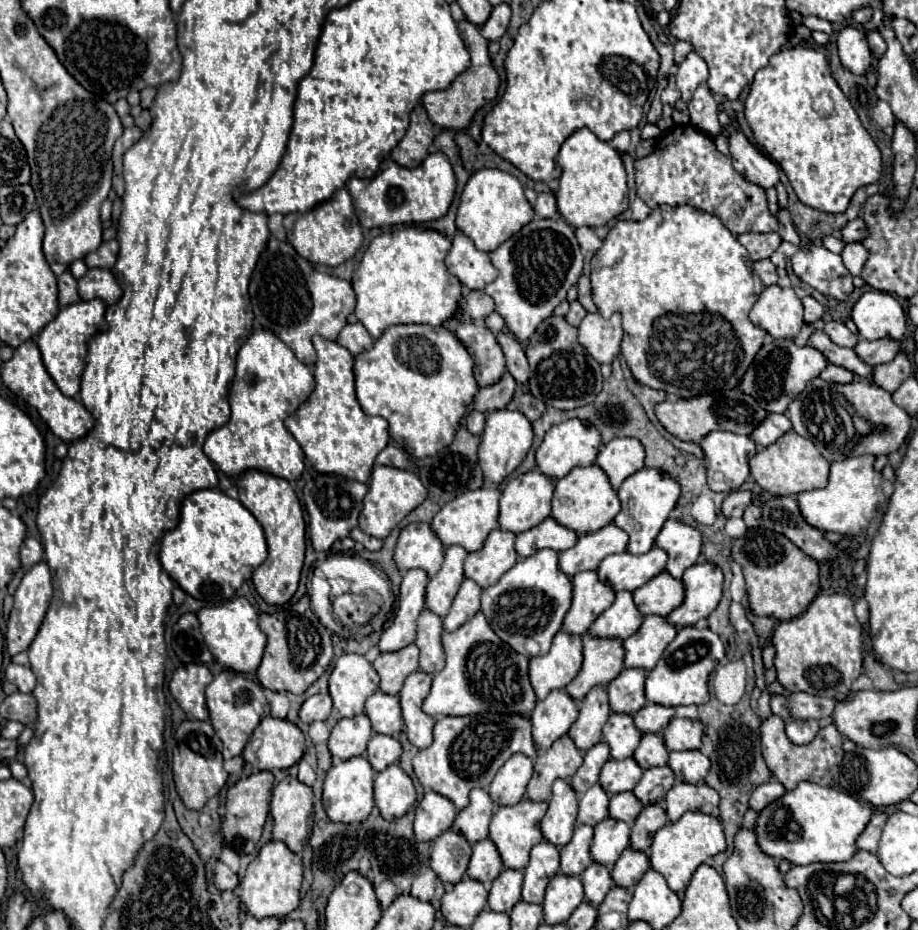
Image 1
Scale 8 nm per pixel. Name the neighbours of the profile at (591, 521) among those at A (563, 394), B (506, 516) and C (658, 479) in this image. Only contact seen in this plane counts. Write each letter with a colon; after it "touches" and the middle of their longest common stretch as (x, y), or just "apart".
A: apart
B: touches (552, 498)
C: touches (620, 505)

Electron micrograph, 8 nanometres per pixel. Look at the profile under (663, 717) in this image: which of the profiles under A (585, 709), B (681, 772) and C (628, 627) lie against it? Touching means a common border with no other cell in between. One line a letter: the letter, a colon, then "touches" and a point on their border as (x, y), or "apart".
A: apart
B: apart
C: apart

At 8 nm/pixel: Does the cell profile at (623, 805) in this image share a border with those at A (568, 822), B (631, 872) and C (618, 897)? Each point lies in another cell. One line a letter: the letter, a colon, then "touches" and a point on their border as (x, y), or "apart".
A: apart
B: apart
C: apart

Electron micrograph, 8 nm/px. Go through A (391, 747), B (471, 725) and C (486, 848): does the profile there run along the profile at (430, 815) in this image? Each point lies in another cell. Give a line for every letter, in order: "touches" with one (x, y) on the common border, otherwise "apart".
A: apart
B: touches (444, 796)
C: apart

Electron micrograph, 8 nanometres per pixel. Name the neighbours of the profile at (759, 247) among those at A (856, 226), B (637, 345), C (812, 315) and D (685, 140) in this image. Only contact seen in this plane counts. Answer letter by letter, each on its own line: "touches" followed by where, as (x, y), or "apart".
A: apart
B: touches (745, 247)
C: apart
D: touches (757, 232)

